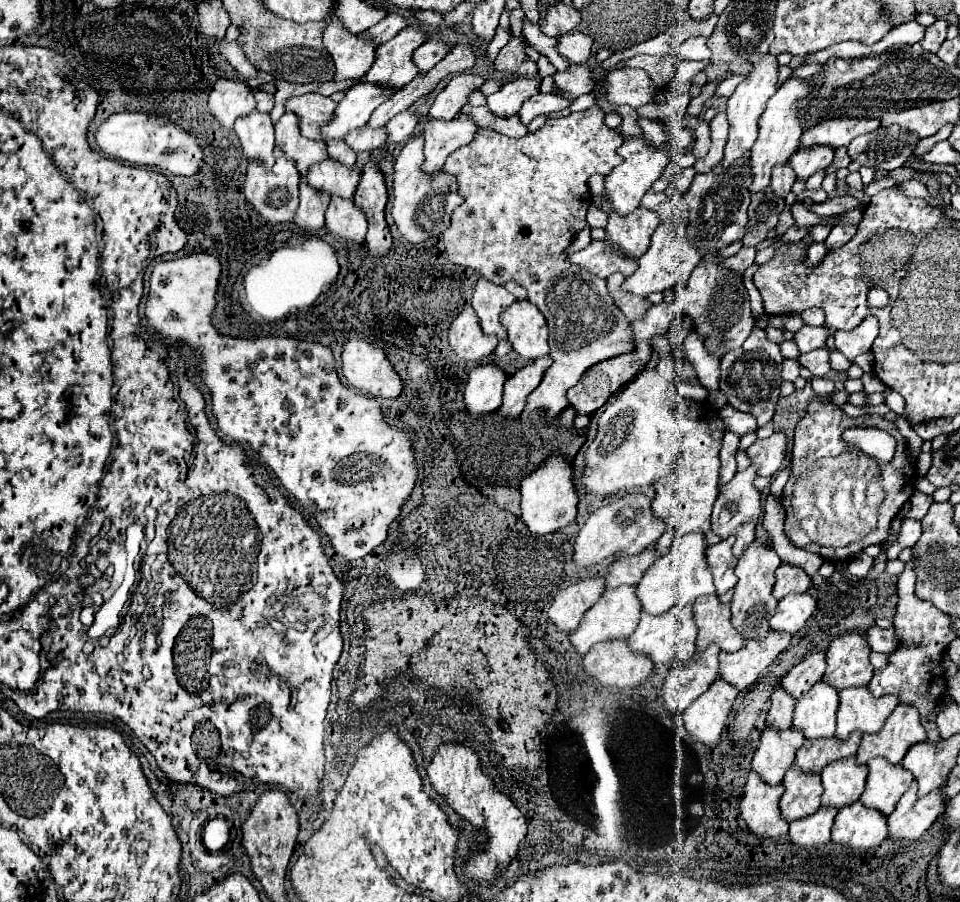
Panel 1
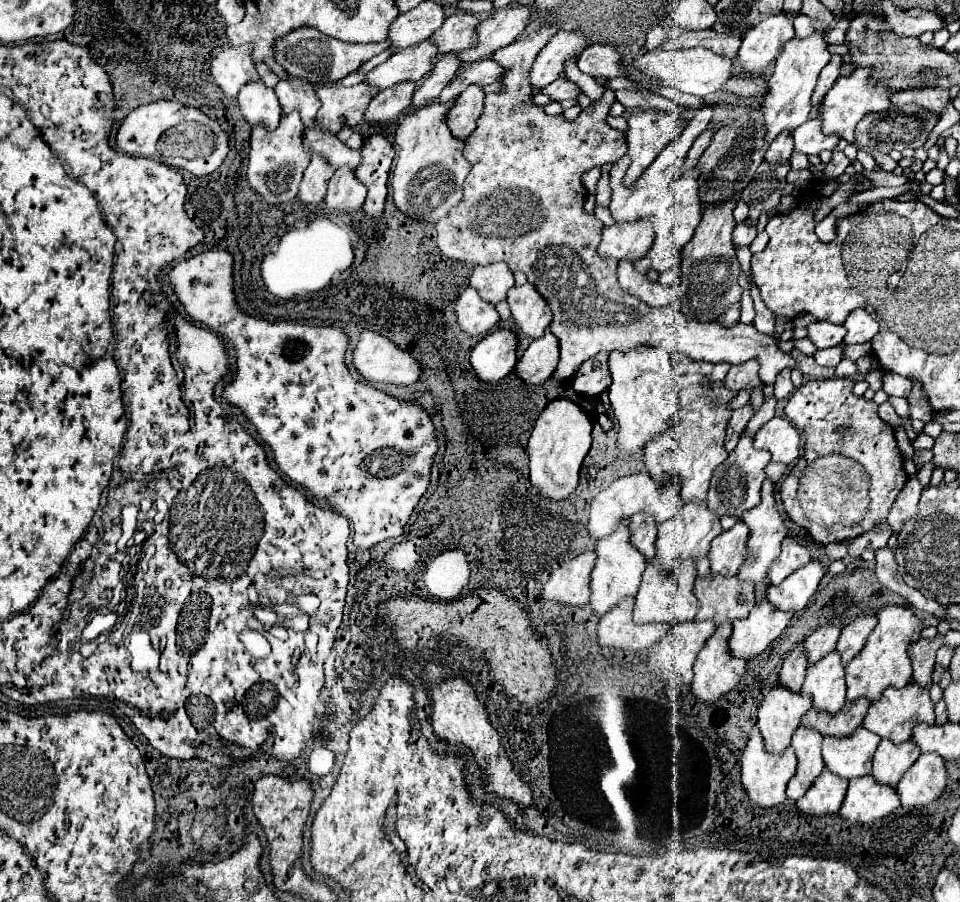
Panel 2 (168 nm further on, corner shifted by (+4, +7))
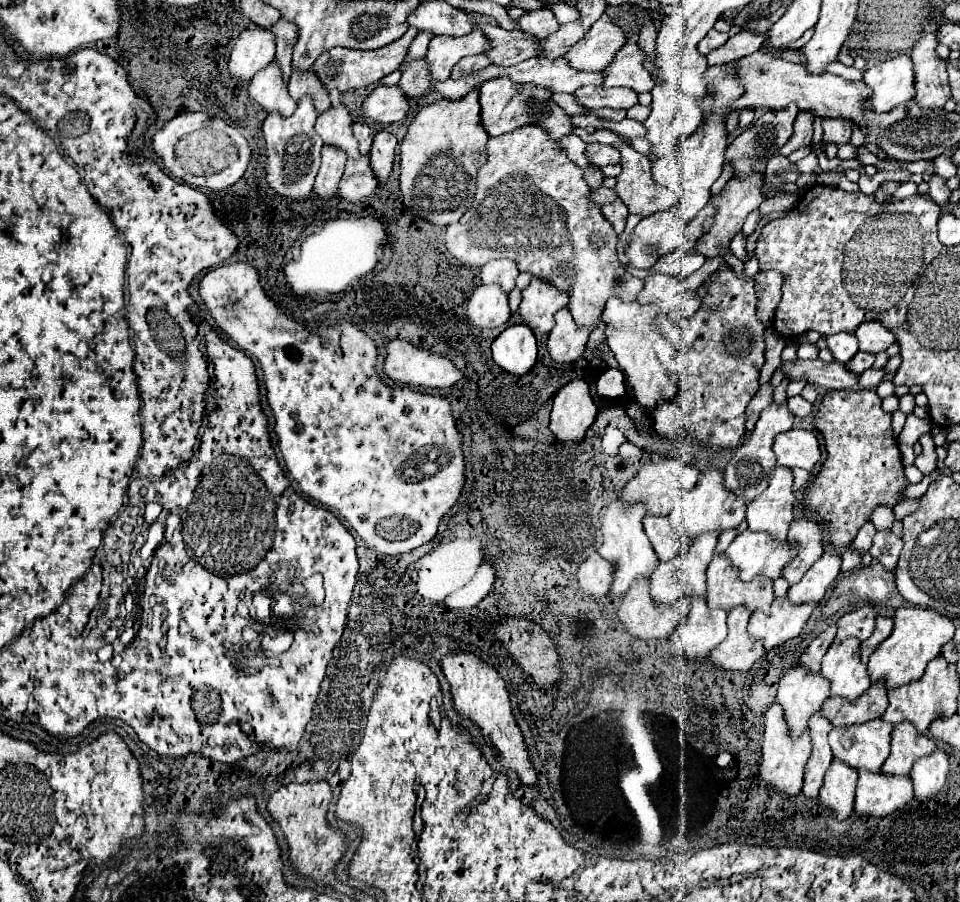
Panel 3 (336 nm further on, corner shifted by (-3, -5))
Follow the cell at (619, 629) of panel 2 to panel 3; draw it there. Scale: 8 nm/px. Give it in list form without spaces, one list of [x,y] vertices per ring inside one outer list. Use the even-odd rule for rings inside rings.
[[[650,575],[640,577],[632,589],[622,599],[618,617],[624,623],[624,629],[642,639],[668,639],[674,631],[674,627],[686,617],[690,607],[688,597],[680,597],[674,605],[656,605],[652,601],[652,595],[648,593]]]

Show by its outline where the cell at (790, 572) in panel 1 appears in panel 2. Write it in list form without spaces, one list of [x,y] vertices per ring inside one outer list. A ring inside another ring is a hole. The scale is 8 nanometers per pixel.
[[[785,537],[781,545],[781,555],[777,563],[773,563],[769,569],[771,585],[781,583],[785,577],[795,573],[797,569],[801,569],[801,565],[807,565],[809,561],[811,561],[809,547],[805,547],[803,543],[797,543],[793,537]]]

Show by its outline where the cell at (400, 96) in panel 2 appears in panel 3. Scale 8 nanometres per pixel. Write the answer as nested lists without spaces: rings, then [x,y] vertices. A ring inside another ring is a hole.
[[[422,57],[422,59],[414,59],[414,61],[408,63],[408,67],[402,71],[398,87],[410,99],[416,99],[430,87],[430,83],[432,81],[428,77],[428,65],[424,65],[424,57]]]

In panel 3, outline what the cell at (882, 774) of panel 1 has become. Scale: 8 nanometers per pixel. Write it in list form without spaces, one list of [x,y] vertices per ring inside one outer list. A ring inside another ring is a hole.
[[[902,721],[892,731],[892,751],[882,765],[886,775],[908,775],[916,759],[930,755],[936,749],[936,743],[922,733],[916,733],[914,725]]]

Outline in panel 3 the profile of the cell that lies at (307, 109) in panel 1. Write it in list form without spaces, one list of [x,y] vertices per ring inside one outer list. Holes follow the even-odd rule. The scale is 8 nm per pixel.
[[[382,85],[366,97],[360,117],[376,121],[380,125],[392,125],[402,121],[408,115],[408,111],[410,111],[410,101],[408,97],[404,97],[404,93],[400,93],[400,89]]]

